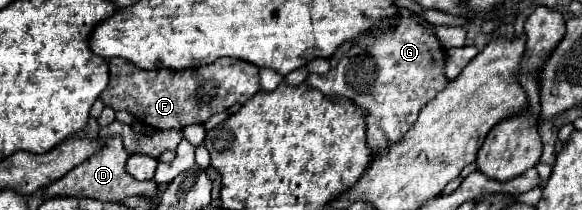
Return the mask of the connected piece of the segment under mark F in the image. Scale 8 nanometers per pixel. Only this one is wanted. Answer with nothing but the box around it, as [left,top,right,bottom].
[100,58,260,130]

